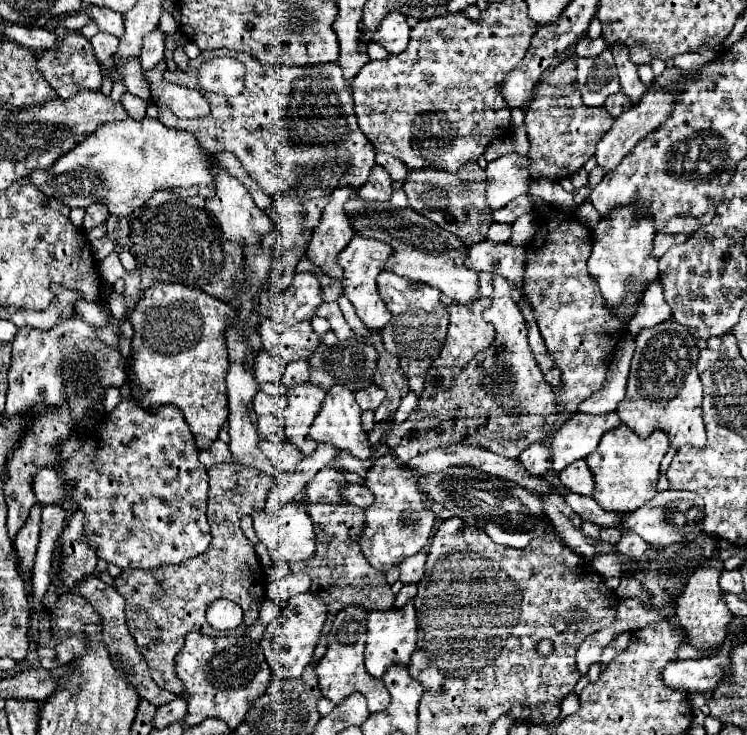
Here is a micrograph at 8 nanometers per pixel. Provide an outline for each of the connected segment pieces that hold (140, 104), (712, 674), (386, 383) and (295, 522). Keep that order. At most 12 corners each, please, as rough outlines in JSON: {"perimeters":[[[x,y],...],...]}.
{"perimeters":[[[125,93],[121,105],[133,119],[145,117],[147,103],[137,95]],[[731,645],[700,659],[669,661],[663,683],[707,693],[729,667]],[[381,333],[353,335],[377,347],[373,383],[387,391],[375,411],[375,423],[391,419],[407,395],[405,373],[397,357],[385,351]],[[299,501],[277,515],[253,513],[273,562],[303,561],[315,551],[313,523]]]}

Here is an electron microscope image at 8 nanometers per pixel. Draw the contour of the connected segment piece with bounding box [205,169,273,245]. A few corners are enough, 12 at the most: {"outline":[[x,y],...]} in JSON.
{"outline":[[219,171],[205,199],[229,241],[249,245],[273,221],[245,185]]}

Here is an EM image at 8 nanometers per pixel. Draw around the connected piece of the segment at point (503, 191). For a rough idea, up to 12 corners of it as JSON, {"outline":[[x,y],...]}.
{"outline":[[529,155],[487,165],[487,203],[505,207],[529,191]]}

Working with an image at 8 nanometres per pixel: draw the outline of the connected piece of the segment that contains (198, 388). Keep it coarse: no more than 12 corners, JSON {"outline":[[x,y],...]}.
{"outline":[[153,283],[129,377],[181,409],[199,451],[229,415],[233,305]]}

